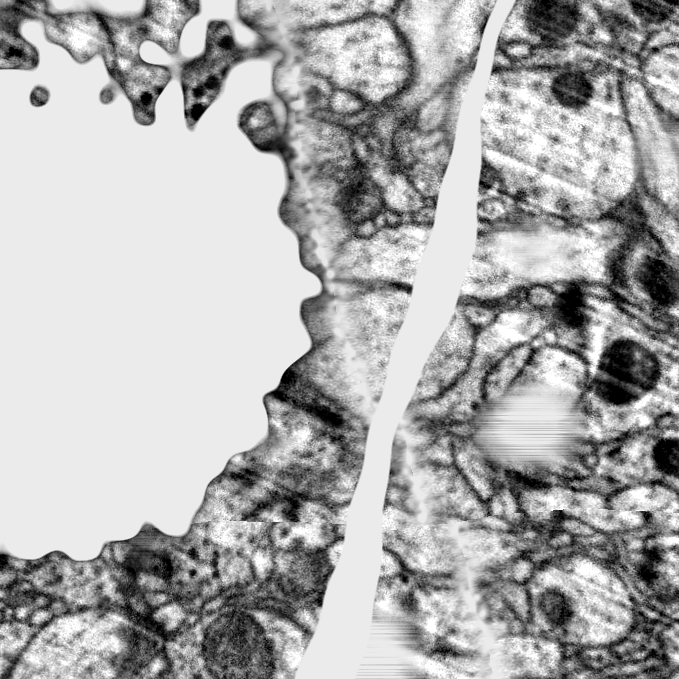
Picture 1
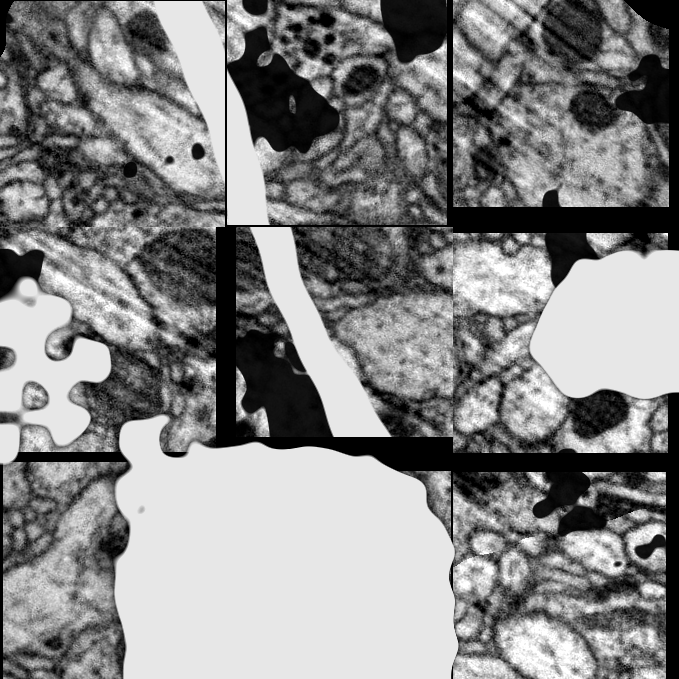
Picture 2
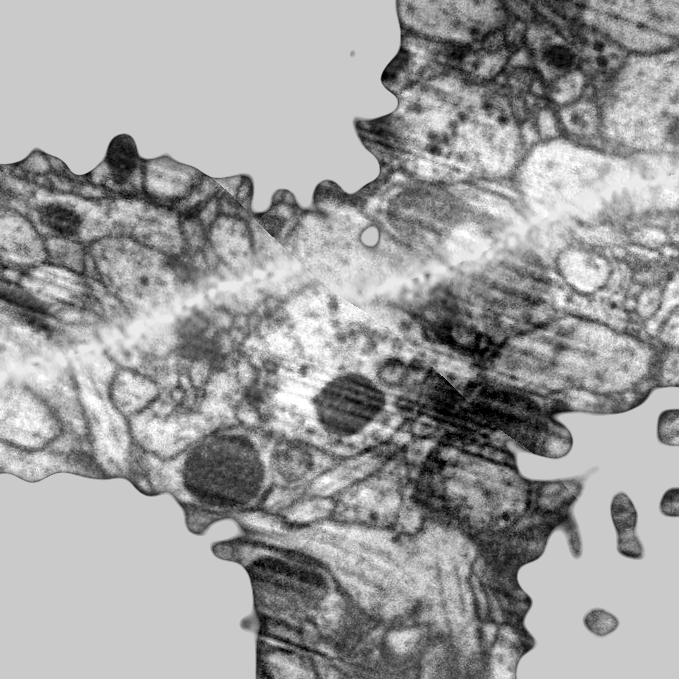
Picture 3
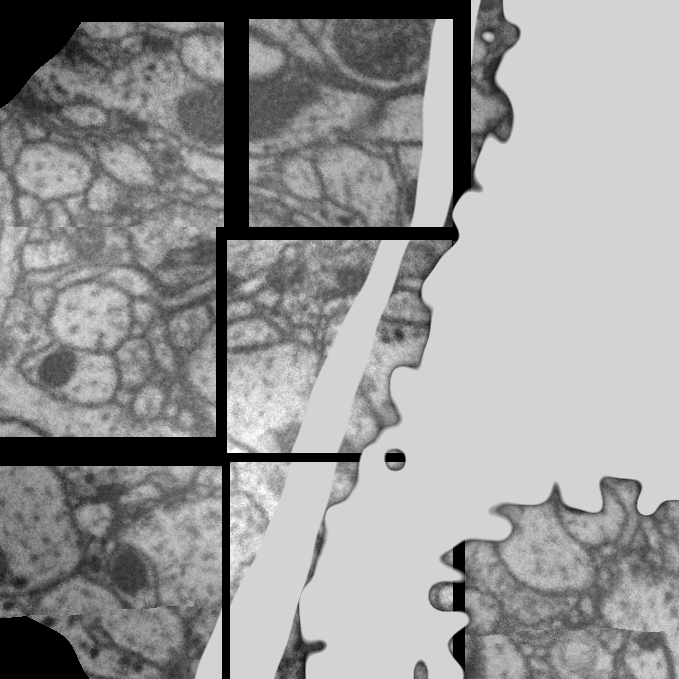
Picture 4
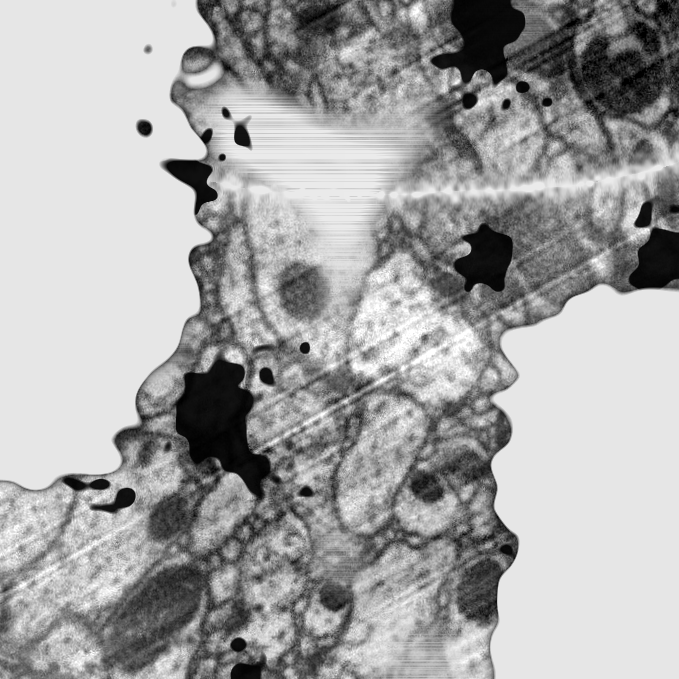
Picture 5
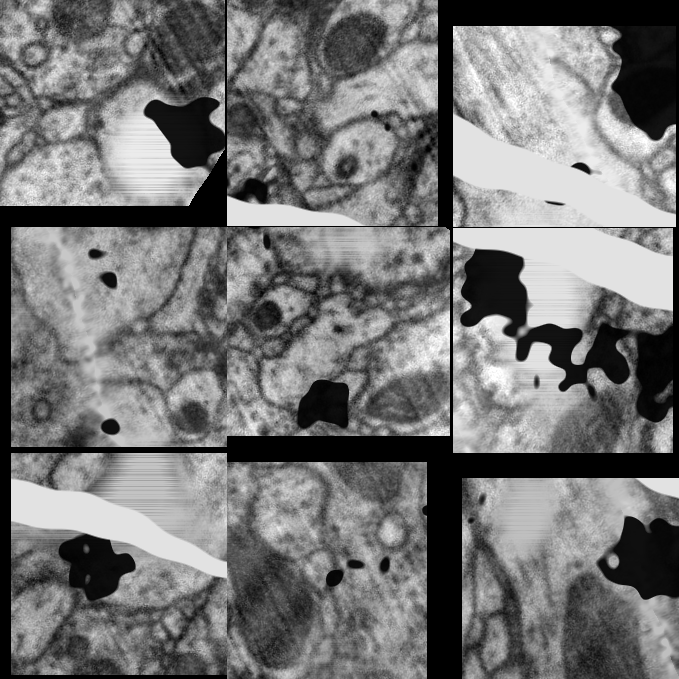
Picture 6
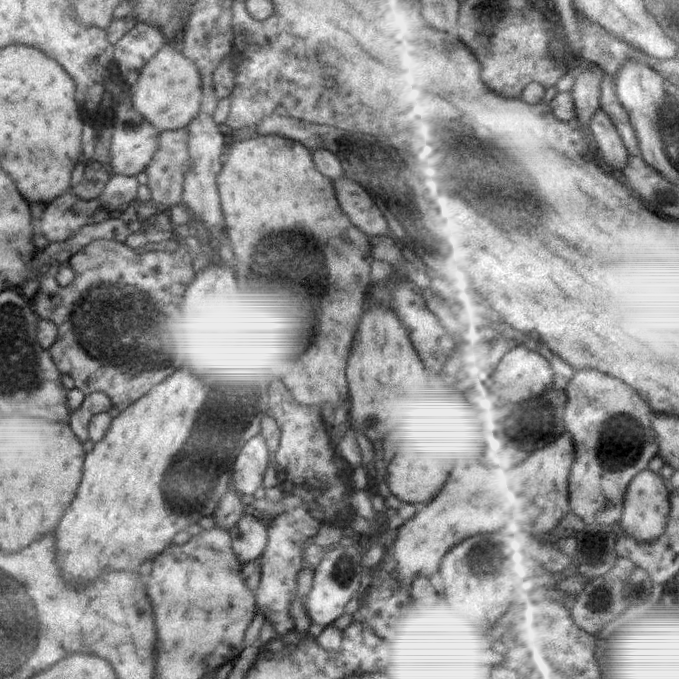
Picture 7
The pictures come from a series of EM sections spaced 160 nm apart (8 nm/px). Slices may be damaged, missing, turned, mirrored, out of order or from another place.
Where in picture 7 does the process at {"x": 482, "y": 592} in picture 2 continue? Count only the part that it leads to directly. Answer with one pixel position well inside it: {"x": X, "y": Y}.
{"x": 440, "y": 6}

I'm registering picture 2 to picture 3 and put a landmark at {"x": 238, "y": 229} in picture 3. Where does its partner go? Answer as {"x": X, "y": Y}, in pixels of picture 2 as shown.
{"x": 466, "y": 399}

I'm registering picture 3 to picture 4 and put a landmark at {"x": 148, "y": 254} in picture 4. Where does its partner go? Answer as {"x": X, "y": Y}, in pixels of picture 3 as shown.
{"x": 155, "y": 217}

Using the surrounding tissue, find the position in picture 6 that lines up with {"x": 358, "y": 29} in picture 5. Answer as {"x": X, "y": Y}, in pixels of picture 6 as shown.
{"x": 383, "y": 662}

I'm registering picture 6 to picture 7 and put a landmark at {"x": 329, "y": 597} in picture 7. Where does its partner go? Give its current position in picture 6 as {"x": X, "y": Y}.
{"x": 292, "y": 308}

